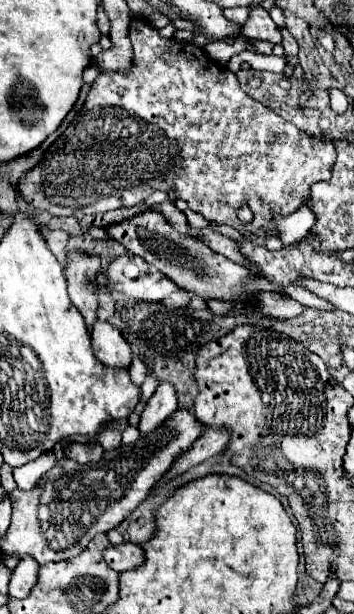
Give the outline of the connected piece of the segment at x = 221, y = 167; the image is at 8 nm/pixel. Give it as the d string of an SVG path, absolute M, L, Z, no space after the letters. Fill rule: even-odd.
M133 17L129 37L131 37L131 45L133 45L133 65L131 65L131 69L127 73L99 73L99 77L89 87L87 99L85 99L83 109L81 109L81 119L75 119L71 129L67 129L67 137L55 141L43 153L41 161L21 177L21 181L19 181L21 197L31 207L47 211L47 213L51 213L55 217L69 217L69 215L83 217L83 215L93 215L93 213L107 213L107 211L113 211L113 209L119 209L119 207L139 205L155 191L165 191L165 193L175 191L177 199L187 201L187 205L193 211L201 213L207 221L225 223L225 225L231 225L237 230L241 230L242 227L244 228L243 231L249 231L249 233L253 233L257 237L263 237L263 239L269 237L267 231L265 231L265 229L269 229L273 237L279 237L279 229L275 227L275 215L291 215L299 207L307 205L309 197L311 197L311 185L317 183L317 181L327 181L327 177L331 177L331 165L335 165L335 147L333 147L333 143L329 143L327 139L311 139L307 133L303 133L297 127L293 127L291 123L283 121L273 109L259 105L255 99L251 99L239 87L237 77L225 65L221 65L221 63L207 57L203 47L195 45L195 49L193 49L191 41L177 41L173 37L165 39L143 17ZM243 205L247 205L255 215L251 225L242 225L237 217L237 211Z

